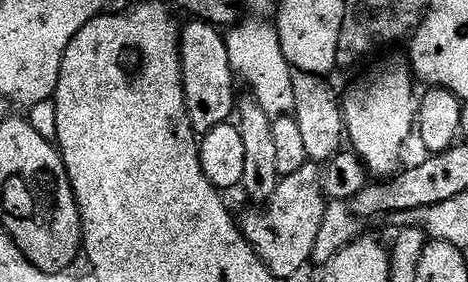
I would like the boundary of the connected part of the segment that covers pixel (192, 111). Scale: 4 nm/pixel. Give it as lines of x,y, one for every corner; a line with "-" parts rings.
190,19
187,22
181,26
178,43
182,60
182,90
190,126
195,134
204,135
214,127
227,124
235,116
236,74
228,59
225,36
208,21

